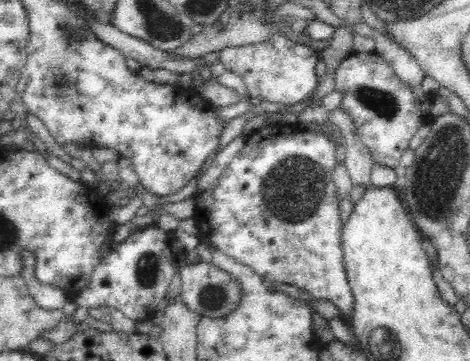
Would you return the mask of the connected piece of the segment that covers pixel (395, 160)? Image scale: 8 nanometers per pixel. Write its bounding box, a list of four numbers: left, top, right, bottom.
[335,52,431,168]

